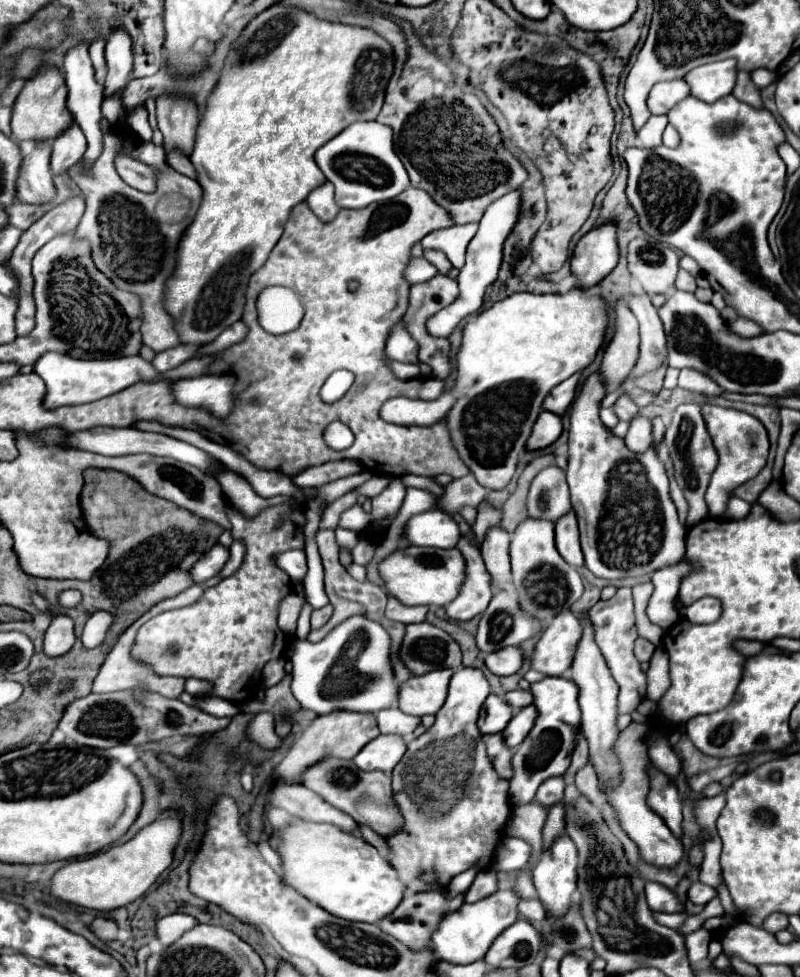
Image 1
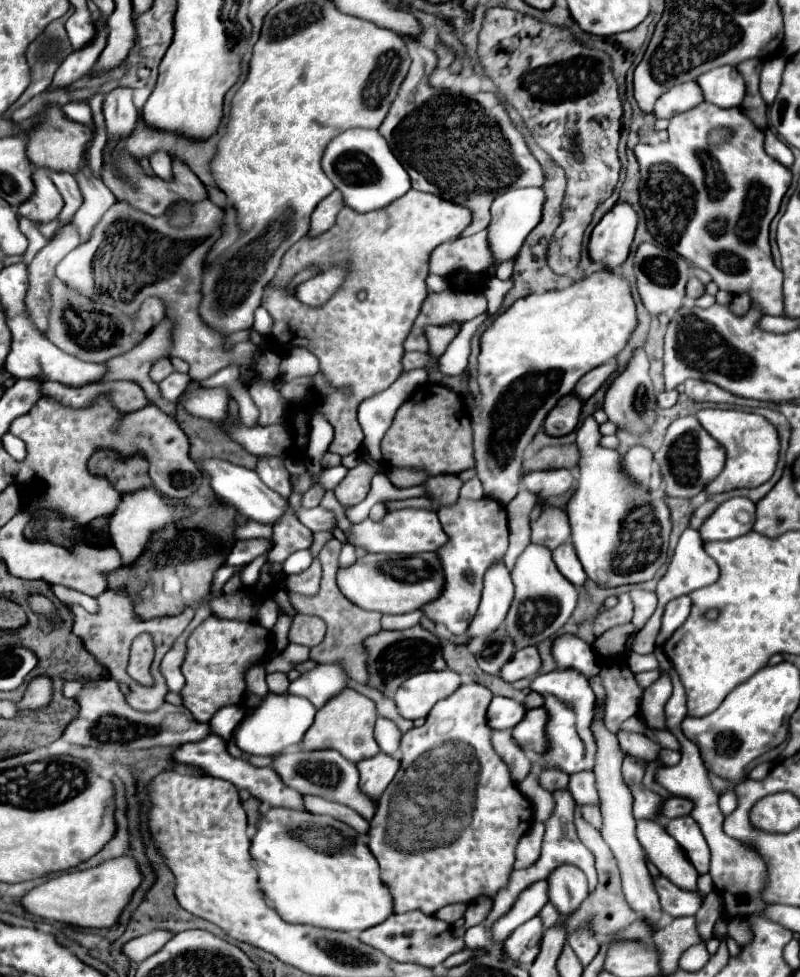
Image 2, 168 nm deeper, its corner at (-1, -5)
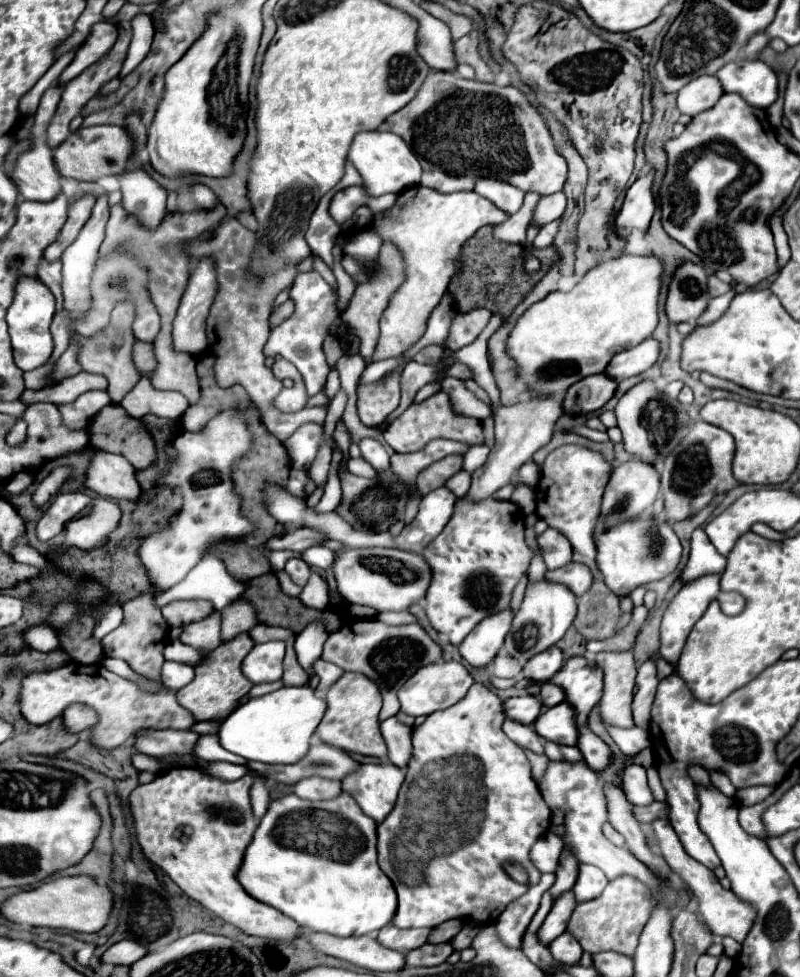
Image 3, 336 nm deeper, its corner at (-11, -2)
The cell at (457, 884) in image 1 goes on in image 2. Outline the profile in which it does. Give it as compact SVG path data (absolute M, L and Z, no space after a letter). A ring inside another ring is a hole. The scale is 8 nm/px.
M456 902L456 904L448 904L448 906L444 906L444 908L440 908L438 912L436 912L436 916L438 918L444 918L444 920L448 920L448 922L456 922L456 920L460 920L462 916L464 916L464 910L466 910L466 902Z

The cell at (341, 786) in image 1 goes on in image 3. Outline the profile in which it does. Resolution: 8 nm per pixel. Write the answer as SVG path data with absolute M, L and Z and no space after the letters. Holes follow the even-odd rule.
M316 743L310 747L308 755L300 759L300 763L294 763L292 767L276 767L276 765L266 765L258 761L250 761L248 767L254 773L260 773L274 783L286 783L292 785L296 779L304 777L324 777L324 779L336 779L340 781L348 771L354 771L360 763L356 763L352 757L348 757L342 749L330 747L326 743Z

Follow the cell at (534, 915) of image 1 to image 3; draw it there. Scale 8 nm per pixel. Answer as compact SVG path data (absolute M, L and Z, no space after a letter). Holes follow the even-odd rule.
M620 875L606 885L606 889L600 897L578 903L578 907L572 913L572 919L568 923L568 931L572 931L572 935L576 935L578 943L582 945L582 951L588 951L592 955L600 953L600 951L616 951L616 953L632 957L638 947L638 937L640 937L644 925L648 923L650 913L656 905L658 905L658 901L654 899L654 895L646 883L632 879L630 875Z

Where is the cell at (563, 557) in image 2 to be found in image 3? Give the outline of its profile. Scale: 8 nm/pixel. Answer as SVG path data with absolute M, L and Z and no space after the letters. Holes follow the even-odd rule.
M568 563L568 567L548 571L544 575L544 579L550 583L566 585L576 597L584 595L588 591L588 587L592 585L592 573L586 567L580 567L580 563Z

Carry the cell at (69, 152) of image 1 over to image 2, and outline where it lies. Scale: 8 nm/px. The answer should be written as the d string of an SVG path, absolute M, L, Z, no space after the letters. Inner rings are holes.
M50 170L50 178L52 182L56 184L56 188L60 190L62 198L64 198L64 208L60 212L60 218L64 222L70 222L74 212L80 208L82 204L82 194L78 190L78 184L74 180L74 176L70 176L70 172L56 172L56 170Z

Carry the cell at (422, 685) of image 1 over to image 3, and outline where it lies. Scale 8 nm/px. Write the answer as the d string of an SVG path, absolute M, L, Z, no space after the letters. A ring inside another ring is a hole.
M438 661L438 663L430 663L426 667L420 667L398 691L398 701L400 701L400 711L404 711L406 715L418 717L418 715L430 715L434 711L440 709L448 709L454 703L458 703L460 699L464 699L464 695L468 693L468 689L474 685L474 679L470 677L470 673L466 671L466 667L462 663L446 663L446 661Z

